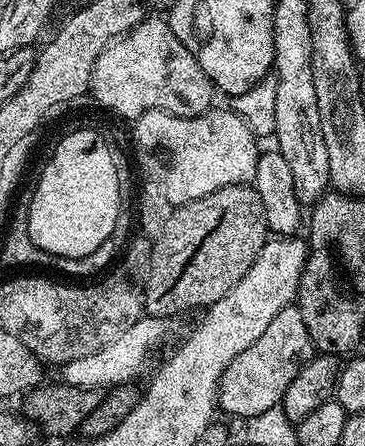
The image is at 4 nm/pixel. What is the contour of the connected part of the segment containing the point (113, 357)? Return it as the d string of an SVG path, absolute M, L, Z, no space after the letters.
M142 315L136 326L132 326L132 330L120 334L107 348L96 350L96 354L88 354L88 358L76 358L72 362L61 365L61 383L75 384L81 388L109 390L115 384L137 381L136 378L145 370L150 355L161 346L162 339L166 336L166 328L162 324L165 324L163 317Z

